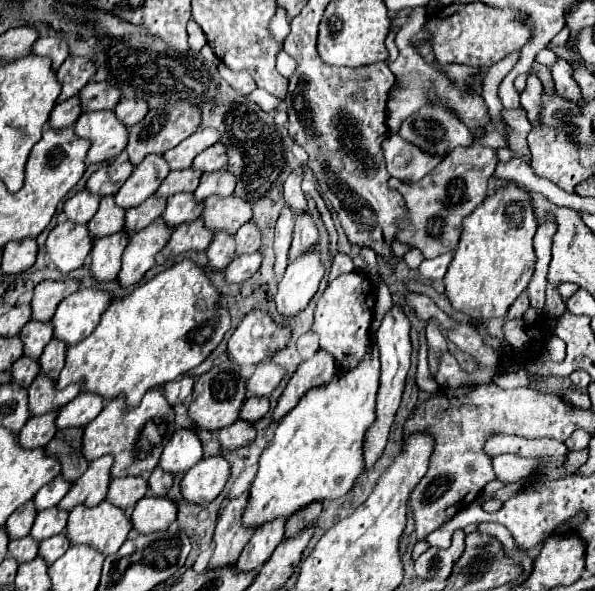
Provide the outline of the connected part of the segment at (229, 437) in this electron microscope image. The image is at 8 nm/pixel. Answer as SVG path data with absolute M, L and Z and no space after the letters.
M238 419L234 425L228 425L226 429L220 431L220 445L224 449L244 447L244 445L250 445L254 441L254 437L256 437L254 423Z

